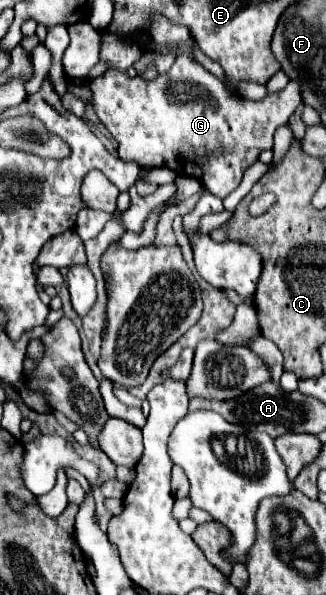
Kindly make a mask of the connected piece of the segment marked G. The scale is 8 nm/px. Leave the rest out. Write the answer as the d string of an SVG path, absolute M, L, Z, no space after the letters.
M176 57L170 71L158 75L154 81L144 81L142 77L130 77L120 71L106 71L104 75L90 81L94 93L94 111L104 123L104 127L118 141L118 155L124 161L134 161L140 167L166 167L176 175L198 179L210 193L224 199L242 181L244 171L258 161L260 151L272 149L274 131L288 123L288 117L296 111L300 101L298 83L290 81L282 91L268 93L260 101L250 101L234 95L226 85L206 71L200 63L190 57Z

